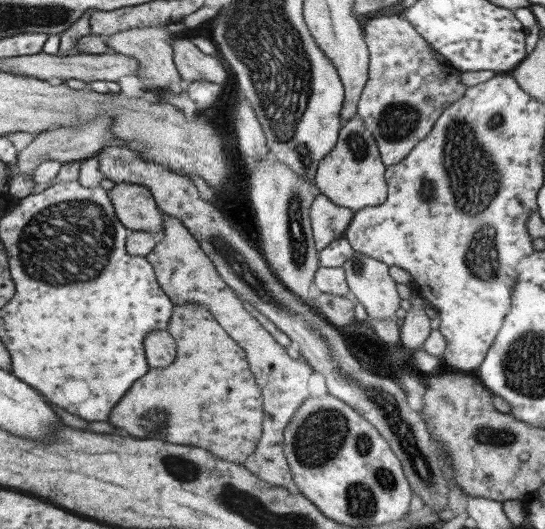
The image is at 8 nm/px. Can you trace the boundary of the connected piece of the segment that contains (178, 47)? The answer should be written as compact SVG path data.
M174 37L170 40L170 46L174 67L185 84L203 80L220 85L226 79L224 66L214 56L199 52L190 38Z

